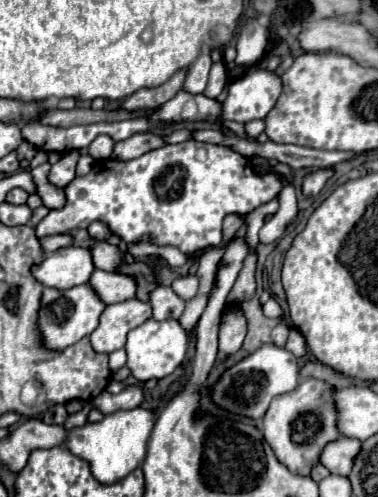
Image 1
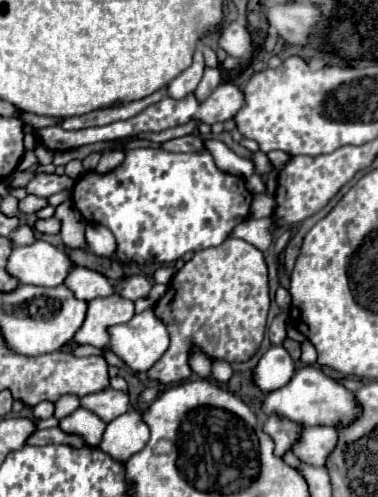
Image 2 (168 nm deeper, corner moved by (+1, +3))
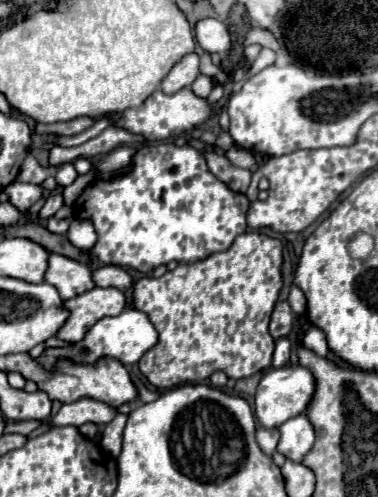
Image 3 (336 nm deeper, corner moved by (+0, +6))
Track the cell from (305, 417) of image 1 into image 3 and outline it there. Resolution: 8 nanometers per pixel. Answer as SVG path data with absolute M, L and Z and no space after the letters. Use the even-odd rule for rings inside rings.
M258 429L256 431L256 441L260 445L260 449L266 453L266 455L272 455L276 451L276 443L278 443L278 431L276 429Z

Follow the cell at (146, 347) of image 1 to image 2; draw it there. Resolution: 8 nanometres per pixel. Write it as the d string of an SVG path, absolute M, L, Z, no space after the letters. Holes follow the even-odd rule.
M153 310L135 314L131 322L109 328L111 350L135 372L147 372L169 348L169 332Z

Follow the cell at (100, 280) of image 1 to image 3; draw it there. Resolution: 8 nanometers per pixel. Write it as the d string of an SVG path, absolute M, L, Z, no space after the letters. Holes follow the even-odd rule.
M58 253L48 255L48 273L44 273L44 281L54 285L60 293L60 299L64 301L94 287L88 265Z

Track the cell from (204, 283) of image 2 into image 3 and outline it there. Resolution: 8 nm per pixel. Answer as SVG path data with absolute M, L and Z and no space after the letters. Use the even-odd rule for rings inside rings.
M246 231L246 233L238 235L236 241L232 243L232 247L228 251L214 253L214 255L210 255L204 261L198 261L194 265L178 265L174 271L166 271L158 279L154 279L154 277L142 277L142 279L134 281L134 285L132 285L132 301L134 301L134 307L138 311L144 311L148 315L148 319L152 321L154 329L158 331L156 345L152 349L148 349L148 353L144 353L144 357L138 361L140 371L158 389L172 389L172 387L186 385L186 383L202 383L214 371L224 371L232 379L242 379L242 377L250 377L254 373L266 371L272 365L272 353L274 353L274 339L268 333L268 323L270 323L270 315L272 315L272 309L276 305L276 299L278 299L280 289L282 289L282 243L278 239L272 239L272 237L268 237L264 233L258 233L258 231Z

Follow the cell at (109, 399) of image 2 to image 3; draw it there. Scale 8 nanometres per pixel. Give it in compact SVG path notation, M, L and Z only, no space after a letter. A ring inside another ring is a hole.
M80 399L74 403L66 403L60 407L56 415L50 417L50 425L60 427L60 425L74 425L80 427L84 423L94 423L98 427L110 423L116 417L116 409L96 401L96 399Z

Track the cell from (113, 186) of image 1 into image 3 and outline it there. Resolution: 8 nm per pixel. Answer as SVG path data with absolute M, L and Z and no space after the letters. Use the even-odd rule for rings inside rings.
M156 143L138 149L134 155L134 169L114 181L96 181L82 191L74 203L74 217L92 221L96 229L96 243L88 251L98 261L106 265L130 267L140 273L150 273L152 269L166 265L170 261L192 265L204 261L212 253L220 253L232 245L232 241L246 231L246 211L250 203L244 193L228 189L218 181L206 161L204 153L196 147L172 147L172 143Z

